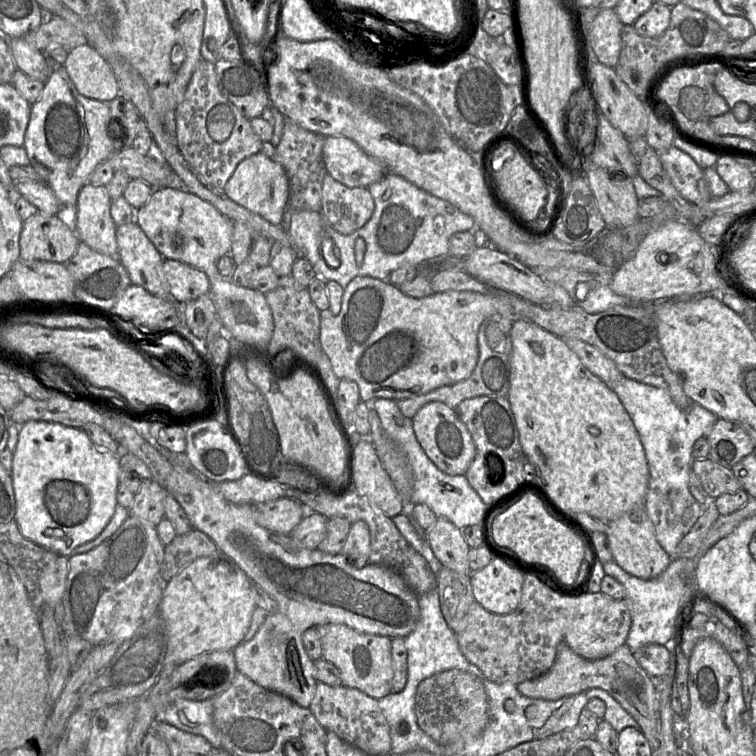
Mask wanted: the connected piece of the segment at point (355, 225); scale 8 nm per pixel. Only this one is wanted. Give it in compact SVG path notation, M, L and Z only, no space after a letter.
M330 175L323 179L321 216L336 232L349 235L363 227L375 209L367 188L347 187Z

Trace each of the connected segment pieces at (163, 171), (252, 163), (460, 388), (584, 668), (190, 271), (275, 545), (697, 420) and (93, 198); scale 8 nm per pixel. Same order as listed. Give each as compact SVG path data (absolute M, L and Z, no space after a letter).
M153 140L146 155L139 154L133 148L115 152L106 161L112 168L125 172L130 179L146 182L152 188L183 188L178 177L158 149Z
M258 152L238 164L224 187L224 193L235 203L260 215L271 224L282 225L283 214L288 207L288 177L279 163L263 153Z
M500 313L486 318L478 330L479 355L477 364L471 375L465 380L441 386L423 395L404 400L395 400L401 413L405 417L412 419L419 409L429 402L443 402L449 408L455 409L461 401L477 396L507 398L510 388L510 357L512 352L510 330L512 324L512 320Z
M565 642L557 646L552 667L543 675L525 680L516 685L518 691L528 697L544 700L558 700L587 689L605 690L635 719L638 729L648 740L651 752L658 748L657 711L658 698L655 679L637 663L630 648L624 644L612 654L598 659L586 660L575 654Z
M164 259L162 268L170 294L179 304L210 292L210 281L204 271L172 259Z
M184 454L166 455L172 463L172 470L166 479L165 490L169 494L171 494L184 509L192 525L192 528L202 531L206 535L208 535L215 542L219 550L224 555L235 561L235 563L246 573L252 583L261 586L277 602L277 610L274 613L268 613L268 616L266 617L254 637L249 641L241 642L233 649L238 671L251 679L253 682L267 690L279 693L291 699L301 707L308 708L310 707L318 681L315 676L314 661L308 656L302 642L302 634L305 630L326 624L343 624L361 633L387 636L389 638L405 638L415 629L420 618L419 596L408 587L400 574L385 566L372 563L368 563L363 568L357 569L349 565L342 554L330 555L320 551L319 549L307 549L298 545L290 537L290 535L282 535L277 532L270 532L269 530L258 525L253 519L252 504L239 505L226 500L224 496L216 489L212 481L207 479L204 475L202 475L198 470L196 470L189 464L189 462L185 459Z
M625 376L609 384L609 388L619 397L639 434L649 467L645 509L654 525L657 541L674 559L678 544L704 509L689 488L692 448L697 439L707 437L718 417L697 403L693 403L690 409L680 409L665 390Z
M86 183L77 198L75 232L79 240L93 250L118 258L117 226L110 208L107 187Z

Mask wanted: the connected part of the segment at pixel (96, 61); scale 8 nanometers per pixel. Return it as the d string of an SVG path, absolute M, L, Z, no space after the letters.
M90 45L71 49L64 67L77 91L87 98L103 102L120 94L112 68Z

